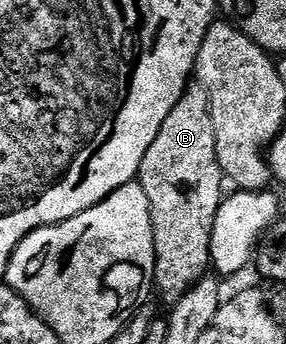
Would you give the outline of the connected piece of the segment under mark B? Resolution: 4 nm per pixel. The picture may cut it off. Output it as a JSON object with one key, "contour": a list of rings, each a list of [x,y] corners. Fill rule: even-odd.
{"contour":[[[199,82],[189,83],[188,89],[178,98],[178,106],[170,110],[158,138],[150,142],[142,166],[138,183],[146,190],[150,198],[150,218],[154,230],[154,254],[156,255],[156,279],[154,288],[157,293],[168,299],[168,302],[181,300],[203,276],[209,275],[211,265],[211,234],[214,231],[215,215],[218,214],[224,190],[224,172],[222,161],[216,152],[216,135],[214,118],[210,118],[210,98],[208,91]]]}

